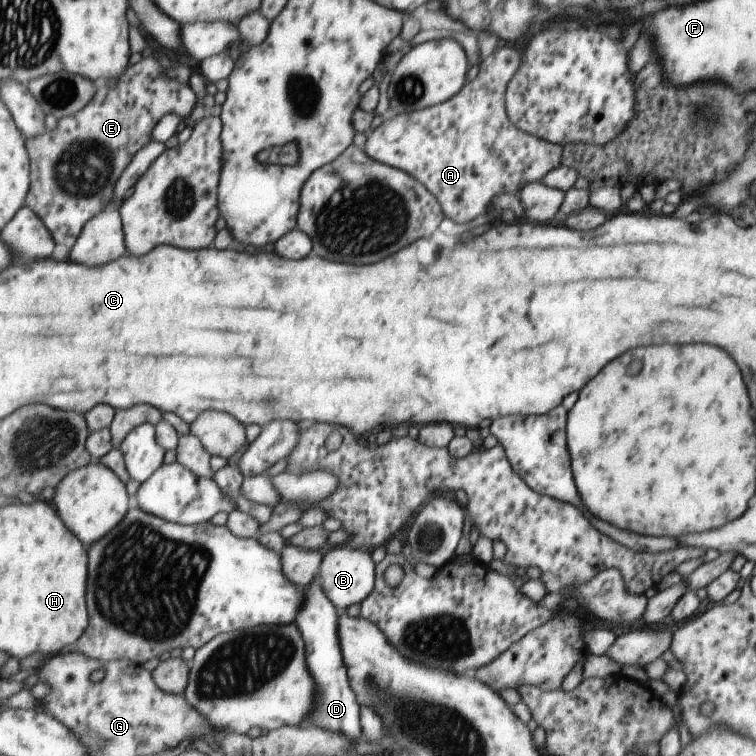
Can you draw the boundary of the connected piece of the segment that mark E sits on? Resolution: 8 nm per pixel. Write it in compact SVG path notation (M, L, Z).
M153 57L137 59L137 63L128 67L117 81L114 88L101 87L93 100L77 114L59 119L53 130L28 139L32 159L32 189L29 190L26 205L44 219L45 226L56 239L57 247L67 248L69 252L79 240L85 225L113 203L117 182L132 164L137 152L153 141L153 126L157 120L165 114L185 118L195 106L195 94L189 85L165 78L163 66L159 66Z

